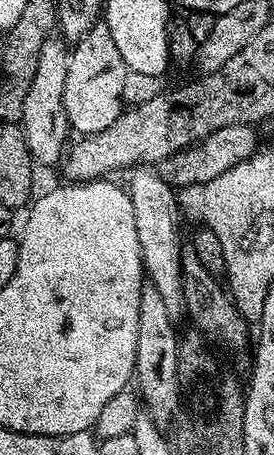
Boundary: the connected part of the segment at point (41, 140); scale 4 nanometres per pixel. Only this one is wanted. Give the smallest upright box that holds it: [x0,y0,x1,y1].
[19,35,70,166]

